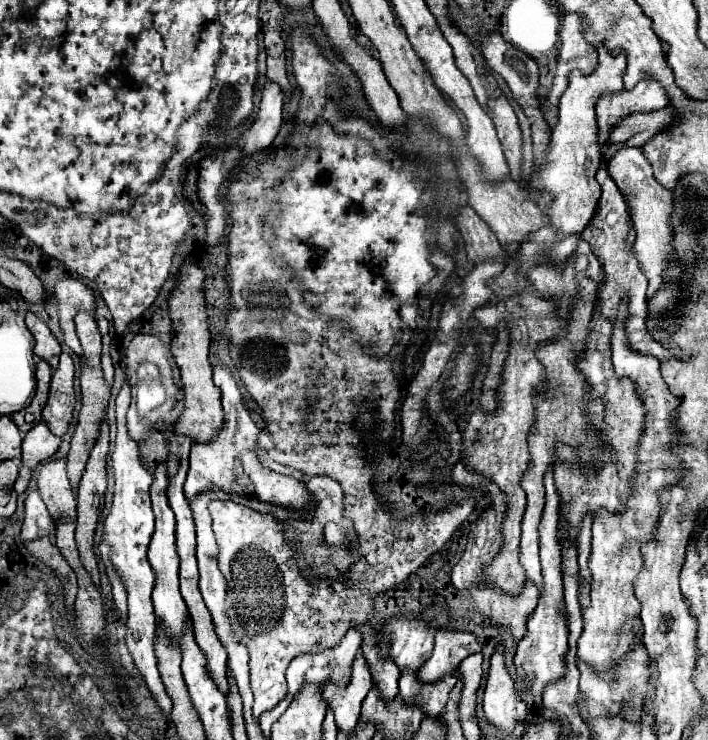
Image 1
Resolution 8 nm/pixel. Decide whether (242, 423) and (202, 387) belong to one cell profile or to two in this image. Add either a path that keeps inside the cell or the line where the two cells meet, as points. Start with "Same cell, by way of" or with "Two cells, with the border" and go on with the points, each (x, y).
Two cells, with the border (192, 444), (215, 440), (215, 437), (220, 435), (221, 429), (223, 429), (224, 411), (221, 403), (221, 390), (215, 385), (212, 378), (213, 363)

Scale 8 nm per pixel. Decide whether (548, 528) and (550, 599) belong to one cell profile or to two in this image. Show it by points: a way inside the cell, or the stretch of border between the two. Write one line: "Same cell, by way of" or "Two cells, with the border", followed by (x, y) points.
Same cell, by way of (548, 564)

